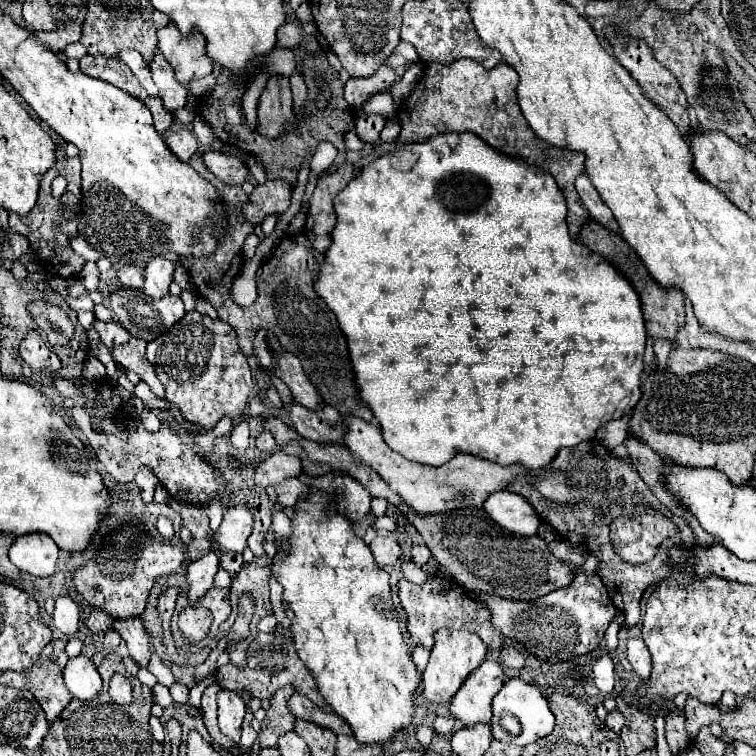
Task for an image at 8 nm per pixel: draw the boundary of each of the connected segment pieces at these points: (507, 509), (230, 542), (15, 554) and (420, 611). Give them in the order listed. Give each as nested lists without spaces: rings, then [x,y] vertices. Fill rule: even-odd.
[[[508,490],[492,492],[484,502],[484,510],[498,526],[520,536],[534,536],[542,524],[532,504],[524,496]]]
[[[246,504],[230,506],[224,512],[224,520],[222,520],[218,532],[214,532],[210,536],[210,542],[218,544],[222,554],[224,552],[242,554],[246,548],[246,540],[252,534],[252,524],[254,524],[254,518],[248,512]]]
[[[48,534],[18,536],[10,546],[10,560],[22,572],[32,576],[50,576],[56,570],[60,548]]]
[[[434,574],[430,580],[422,582],[422,584],[414,584],[408,580],[400,580],[398,582],[398,598],[402,602],[402,608],[406,612],[406,620],[408,620],[408,634],[414,646],[424,646],[428,650],[432,650],[434,644],[434,634],[440,628],[456,628],[456,630],[468,630],[474,632],[478,636],[482,636],[482,640],[488,644],[488,648],[492,650],[500,650],[504,646],[504,636],[502,632],[498,632],[492,626],[490,620],[490,610],[486,608],[484,602],[478,602],[478,598],[470,598],[470,600],[460,600],[460,596],[466,594],[466,590],[450,576],[440,576]]]

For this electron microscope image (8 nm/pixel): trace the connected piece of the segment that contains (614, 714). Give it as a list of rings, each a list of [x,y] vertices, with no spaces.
[[[616,708],[608,714],[608,718],[606,718],[606,726],[608,726],[612,732],[616,732],[616,734],[618,734],[624,726],[624,714]]]

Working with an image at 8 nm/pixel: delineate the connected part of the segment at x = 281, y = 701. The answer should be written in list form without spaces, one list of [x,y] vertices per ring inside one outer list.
[[[284,686],[276,692],[276,696],[270,700],[270,710],[266,712],[266,718],[262,720],[260,730],[260,746],[276,746],[278,736],[284,732],[294,730],[294,714],[288,710],[288,700],[296,692],[296,686]]]

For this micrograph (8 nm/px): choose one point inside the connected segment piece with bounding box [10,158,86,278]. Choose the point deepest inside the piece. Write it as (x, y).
(52, 221)

